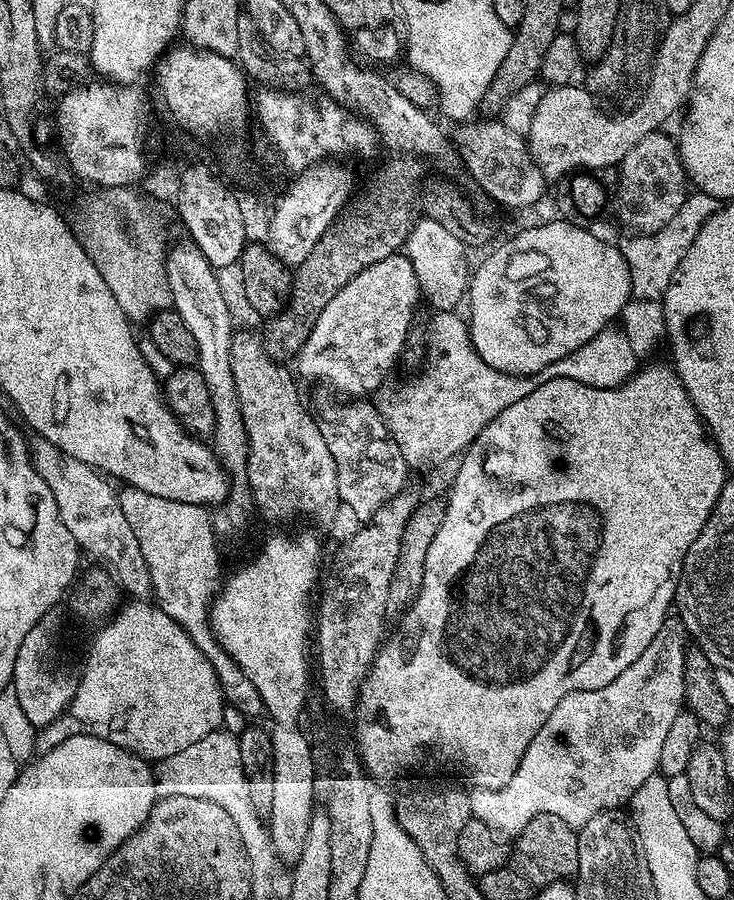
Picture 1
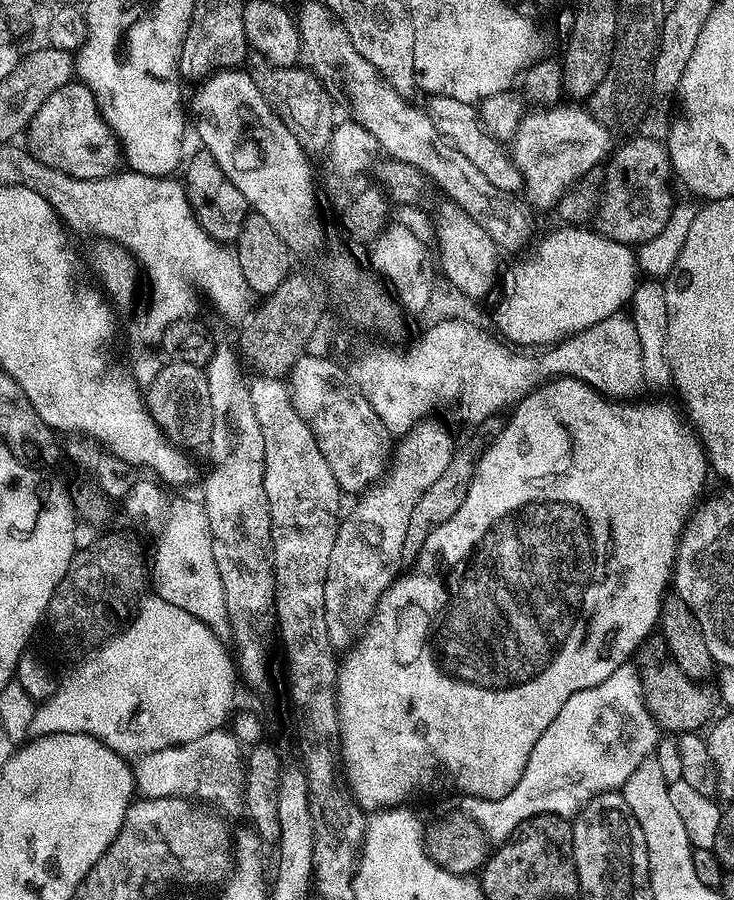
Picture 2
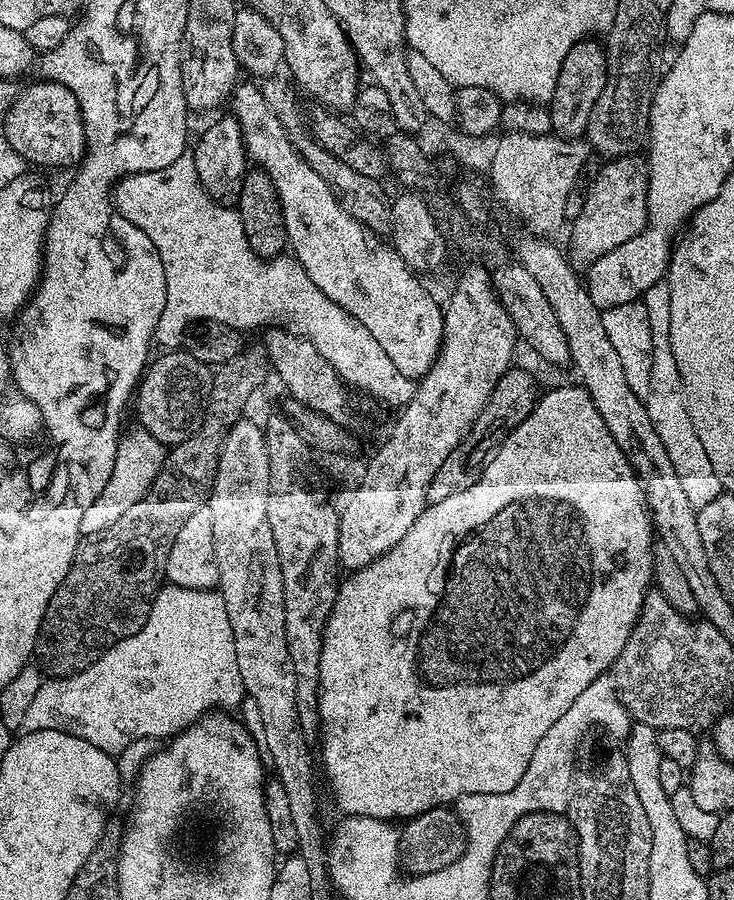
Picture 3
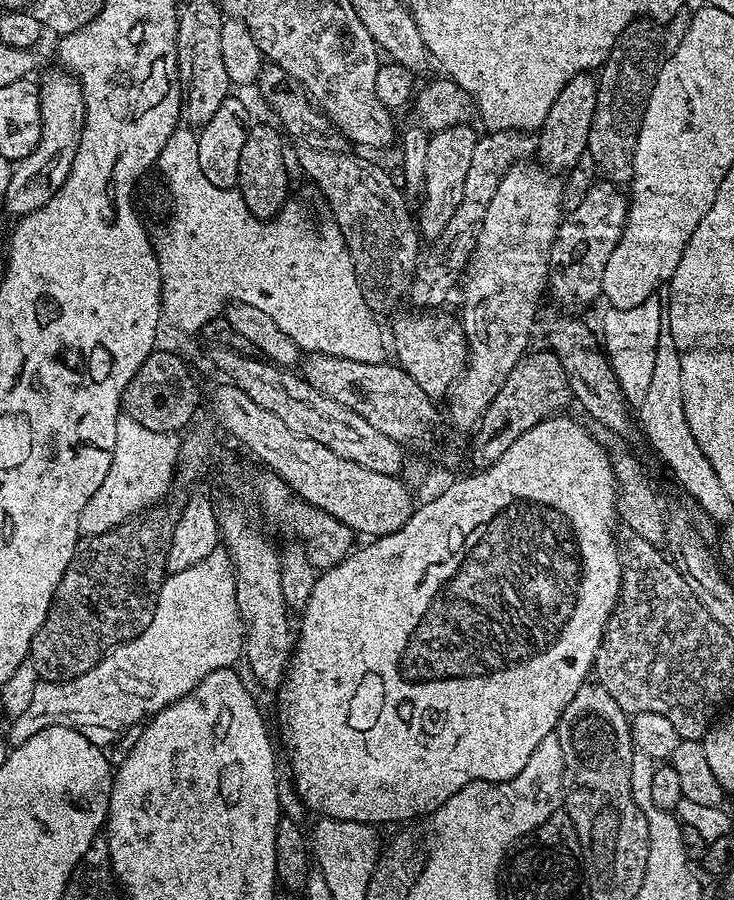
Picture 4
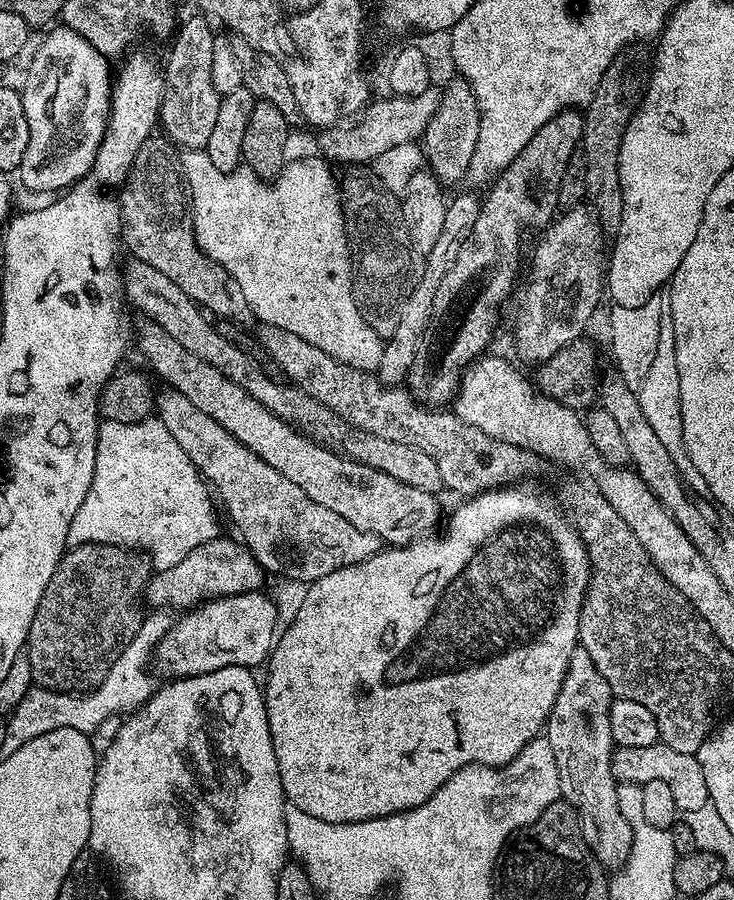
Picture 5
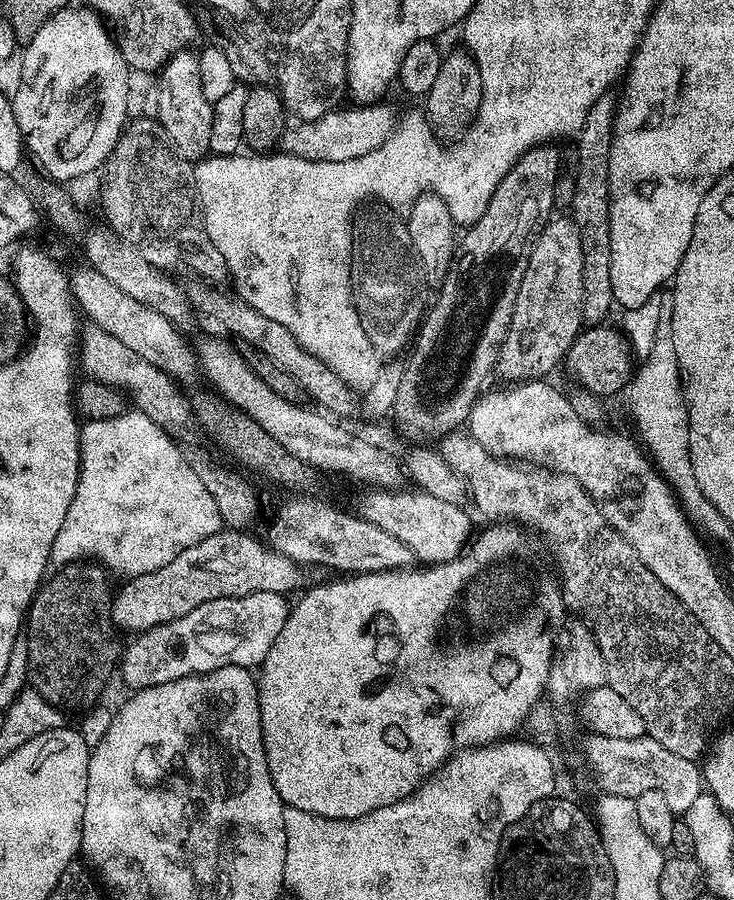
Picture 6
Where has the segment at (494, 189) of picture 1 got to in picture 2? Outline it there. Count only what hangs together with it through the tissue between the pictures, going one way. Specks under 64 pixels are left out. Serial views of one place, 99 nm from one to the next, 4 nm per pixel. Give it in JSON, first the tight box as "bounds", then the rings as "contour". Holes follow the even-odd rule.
{"bounds":[426,94,523,194],"contour":[[[432,94],[427,97],[426,111],[430,122],[452,143],[467,160],[476,167],[494,186],[513,194],[519,193],[523,184],[518,166],[512,161],[509,149],[501,141],[495,140],[480,124],[479,111],[466,102],[458,102],[458,98]]]}

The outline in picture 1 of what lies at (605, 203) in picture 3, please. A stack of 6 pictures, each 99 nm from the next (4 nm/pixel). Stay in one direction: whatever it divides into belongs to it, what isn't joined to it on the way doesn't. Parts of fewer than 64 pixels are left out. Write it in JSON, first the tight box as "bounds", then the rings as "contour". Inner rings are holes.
{"bounds":[614,130,690,233],"contour":[[[661,130],[646,134],[646,138],[642,138],[642,142],[635,144],[630,154],[626,154],[626,158],[622,158],[618,165],[618,179],[614,189],[614,212],[615,215],[620,215],[621,222],[633,233],[660,230],[681,209],[690,193],[690,181],[680,161],[677,141],[673,137],[671,140],[666,133],[667,131]]]}

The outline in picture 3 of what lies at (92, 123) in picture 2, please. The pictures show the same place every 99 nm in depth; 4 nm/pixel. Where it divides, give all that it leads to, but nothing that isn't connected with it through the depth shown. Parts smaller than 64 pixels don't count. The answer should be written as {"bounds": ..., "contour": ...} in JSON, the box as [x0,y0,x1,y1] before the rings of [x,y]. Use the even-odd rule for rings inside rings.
{"bounds":[2,79,86,168],"contour":[[[41,79],[40,84],[32,84],[28,89],[17,95],[16,101],[10,106],[6,118],[2,121],[2,137],[14,151],[21,155],[29,165],[41,164],[44,168],[68,168],[79,165],[86,155],[84,143],[84,123],[80,113],[78,98],[65,84],[55,84],[52,80]]]}

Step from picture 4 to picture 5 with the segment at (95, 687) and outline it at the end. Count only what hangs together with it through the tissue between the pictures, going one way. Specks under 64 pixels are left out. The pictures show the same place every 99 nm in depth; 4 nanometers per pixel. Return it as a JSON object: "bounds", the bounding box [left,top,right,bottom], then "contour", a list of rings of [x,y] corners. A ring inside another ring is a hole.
{"bounds":[3,610,174,752],"contour":[[[154,610],[151,611],[148,615],[144,617],[144,625],[140,627],[138,630],[138,634],[136,635],[131,642],[126,646],[126,650],[122,650],[122,654],[116,661],[114,662],[114,666],[110,669],[110,671],[106,674],[106,678],[102,681],[95,690],[90,692],[81,692],[79,694],[74,692],[55,692],[54,690],[50,690],[49,688],[41,688],[39,686],[34,686],[30,691],[26,694],[26,698],[22,698],[22,702],[18,702],[18,706],[14,711],[10,714],[10,719],[8,720],[8,729],[6,730],[6,742],[3,747],[7,749],[8,752],[13,752],[14,750],[18,750],[18,746],[22,746],[26,742],[30,742],[30,738],[38,738],[38,734],[50,734],[50,730],[62,730],[63,728],[69,728],[70,730],[78,730],[79,732],[92,733],[95,730],[96,726],[101,725],[106,718],[110,718],[111,715],[120,716],[121,714],[131,714],[136,711],[137,708],[140,708],[144,705],[150,697],[152,697],[152,693],[154,691],[154,683],[152,684],[152,676],[148,673],[148,664],[150,668],[150,661],[153,659],[154,653],[156,651],[157,642],[162,639],[162,637],[168,633],[169,628],[172,627],[174,620],[173,617],[168,617],[169,613],[164,610]]]}

